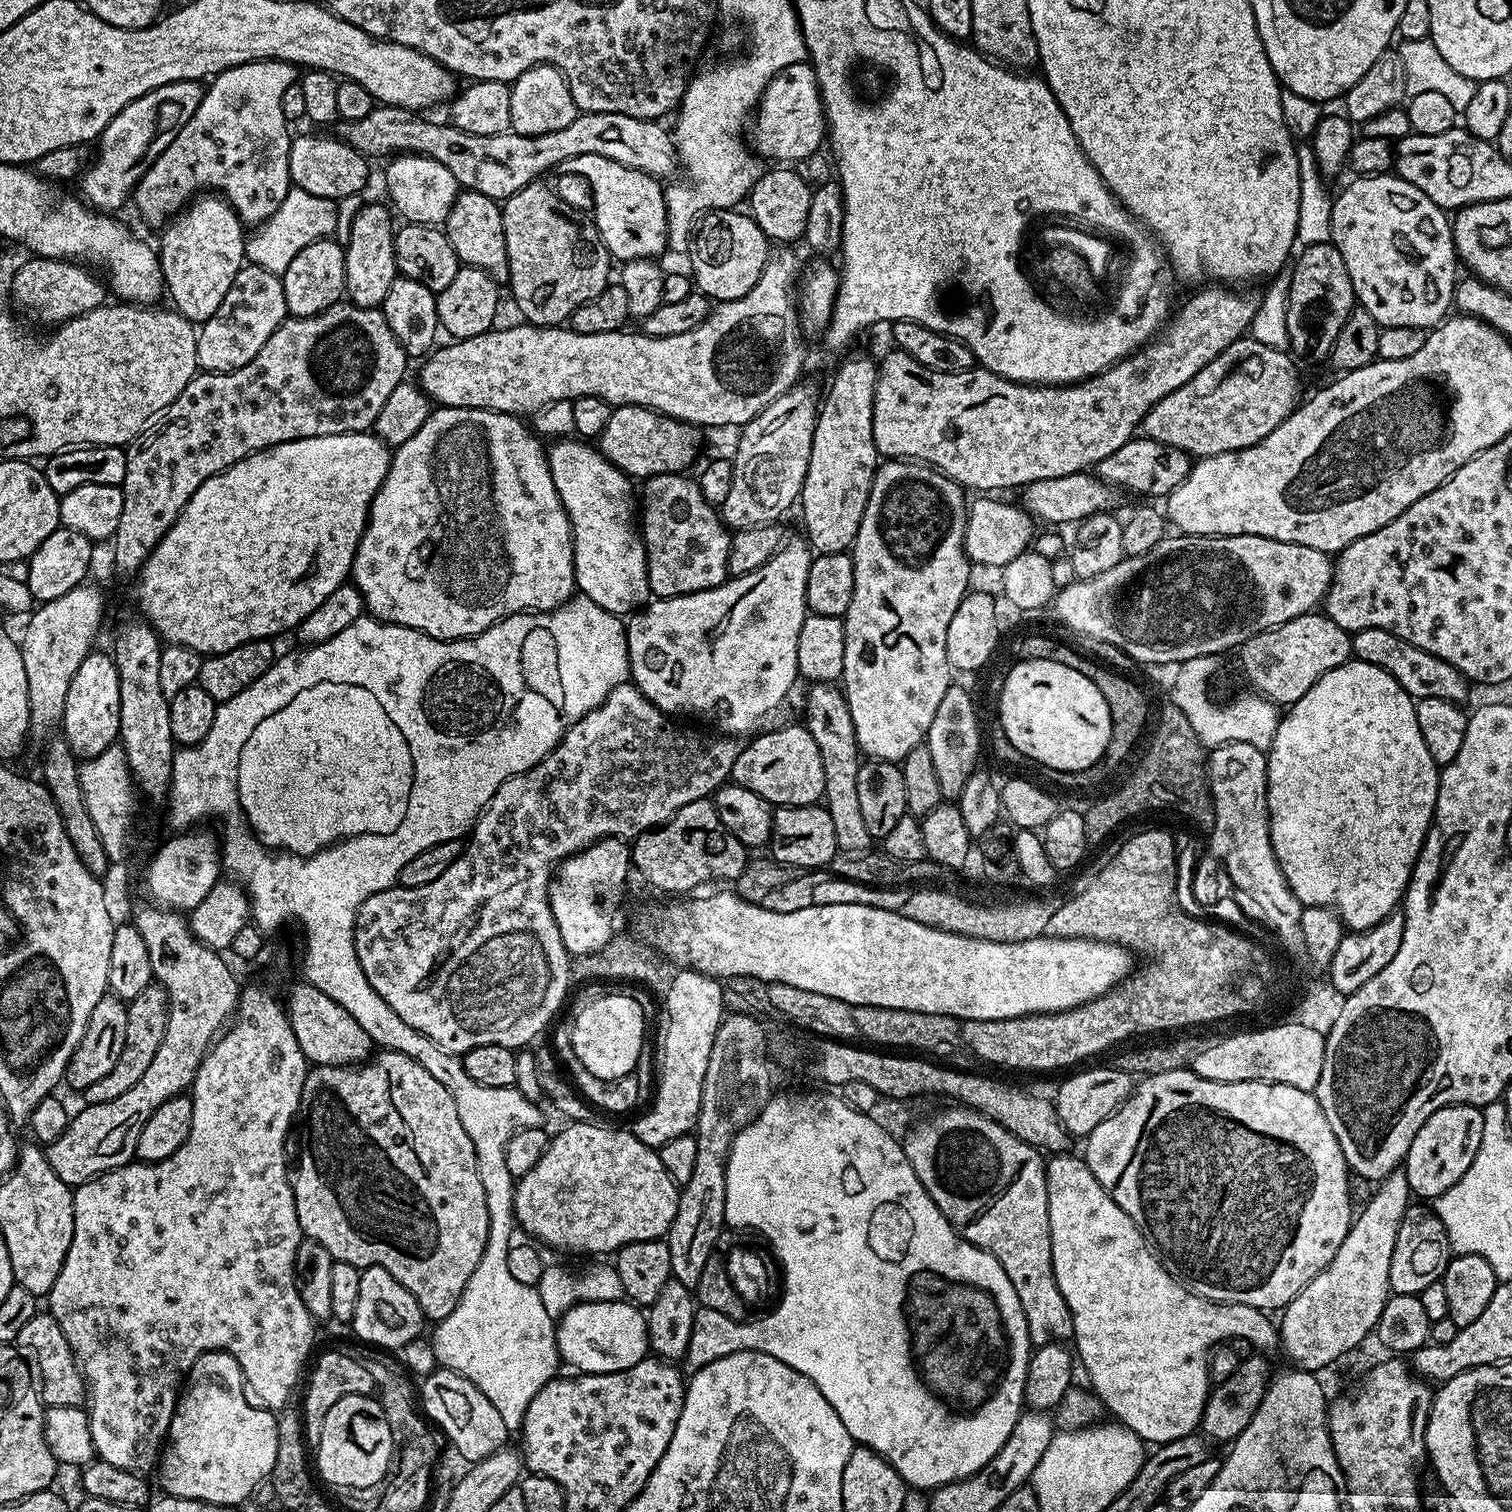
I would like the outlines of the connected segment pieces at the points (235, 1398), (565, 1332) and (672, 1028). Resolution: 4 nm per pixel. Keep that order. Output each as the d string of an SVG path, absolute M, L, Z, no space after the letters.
M204 1352L196 1359L182 1385L163 1449L158 1457L160 1484L164 1487L161 1489L167 1495L201 1500L228 1510L244 1499L247 1501L255 1488L271 1477L274 1458L278 1454L276 1416L263 1406L248 1404L247 1399L249 1397L246 1395L242 1370L228 1352Z
M627 1301L576 1304L569 1309L557 1323L556 1348L559 1350L561 1361L570 1364L577 1373L592 1375L594 1373L618 1373L638 1362L647 1359L648 1322L645 1313L634 1304Z
M685 968L677 971L670 990L662 998L662 1004L668 1011L668 1025L664 1028L664 1045L660 1048L660 1081L656 1084L656 1101L652 1104L652 1112L638 1117L636 1125L631 1125L630 1128L644 1145L659 1149L670 1138L680 1137L695 1129L702 1102L706 1066L710 1066L710 1050L714 1050L714 1038L720 1029L720 1021L726 1015L724 994L726 995L725 985L717 977Z

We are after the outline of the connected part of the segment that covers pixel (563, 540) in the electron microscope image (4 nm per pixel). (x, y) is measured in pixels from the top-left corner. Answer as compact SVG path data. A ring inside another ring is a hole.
M433 407L418 434L399 444L392 452L388 473L378 494L374 494L368 525L356 547L350 580L362 594L367 615L383 620L385 624L413 628L439 640L467 640L470 636L482 634L505 616L513 616L516 612L551 612L572 599L577 591L572 524L562 506L562 498L558 498L558 490L550 474L548 454L545 445L540 445L540 442L541 437L518 416L485 408Z

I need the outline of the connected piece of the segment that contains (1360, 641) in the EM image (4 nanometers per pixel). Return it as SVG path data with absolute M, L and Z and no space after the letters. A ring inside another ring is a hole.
M1381 628L1353 632L1351 637L1353 657L1386 670L1386 674L1393 676L1407 690L1409 696L1416 700L1442 698L1450 701L1451 704L1463 705L1465 703L1464 699L1468 696L1470 682L1462 673L1454 670L1454 666L1450 666L1450 662L1442 662L1442 658L1438 658L1426 650L1418 650L1418 646Z

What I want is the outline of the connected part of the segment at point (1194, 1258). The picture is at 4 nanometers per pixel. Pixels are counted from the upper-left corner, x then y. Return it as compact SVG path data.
M1188 1068L1146 1076L1133 1087L1132 1095L1119 1110L1094 1126L1085 1144L1088 1145L1082 1151L1084 1163L1112 1195L1113 1202L1140 1227L1141 1234L1164 1269L1186 1291L1216 1304L1283 1309L1332 1261L1334 1254L1338 1254L1338 1246L1342 1246L1342 1238L1346 1238L1354 1219L1354 1205L1347 1190L1350 1169L1342 1154L1342 1146L1338 1146L1338 1138L1334 1138L1334 1130L1330 1130L1330 1122L1326 1122L1326 1114L1322 1114L1322 1106L1315 1095L1289 1084L1267 1084L1265 1080L1214 1082L1203 1080L1196 1071Z

